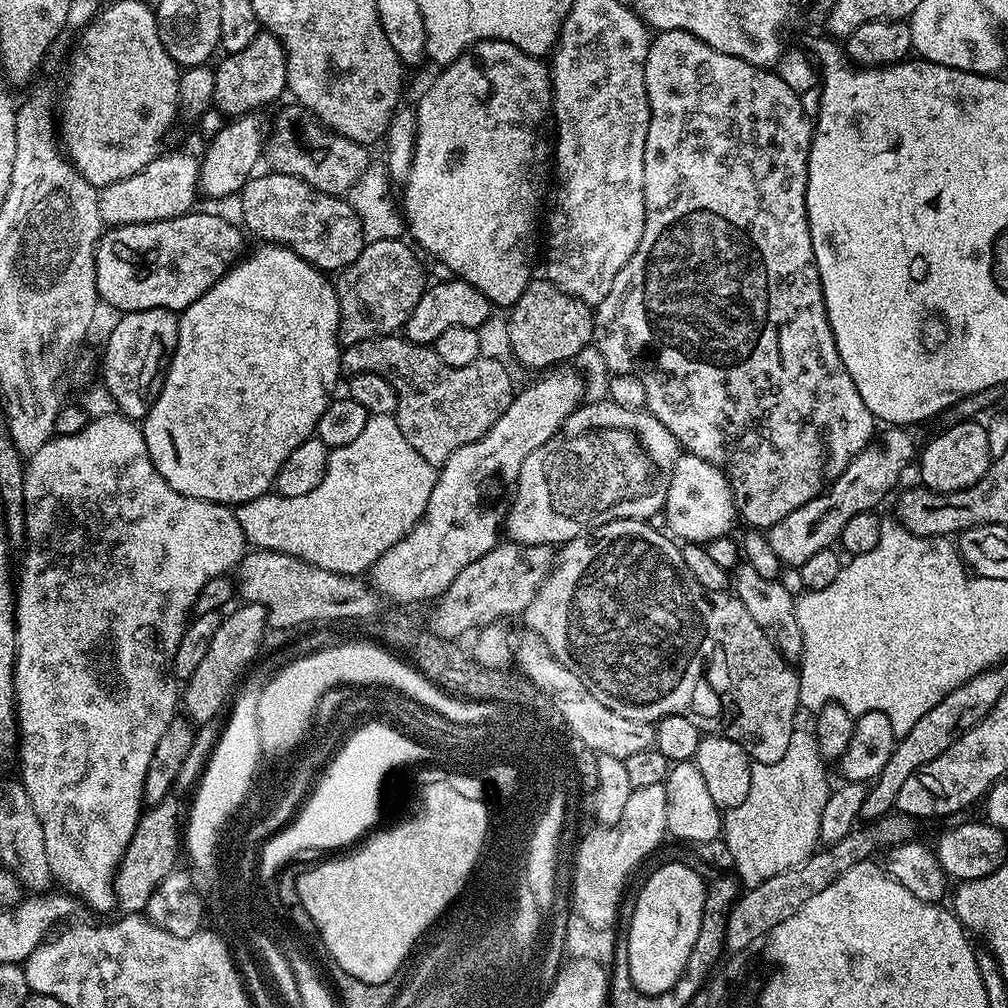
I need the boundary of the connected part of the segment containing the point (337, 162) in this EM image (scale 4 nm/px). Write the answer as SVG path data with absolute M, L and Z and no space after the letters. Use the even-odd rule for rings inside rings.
M284 112L276 120L276 125L271 125L270 135L266 140L266 164L273 172L281 172L282 174L290 174L294 178L298 178L302 182L306 182L310 186L314 186L314 190L322 190L331 196L343 197L349 193L355 183L361 178L364 171L370 165L368 159L369 149L365 145L354 142L350 138L346 138L337 132L331 132L326 125L320 123L315 118L307 118L308 120L299 120L296 116Z

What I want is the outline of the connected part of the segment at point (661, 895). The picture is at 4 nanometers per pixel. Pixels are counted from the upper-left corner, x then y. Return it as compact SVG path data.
M664 864L641 886L632 908L632 921L628 924L626 947L632 987L637 992L657 996L678 982L682 970L688 965L690 950L694 950L694 942L698 942L698 930L702 930L702 910L706 906L707 893L705 877L700 877L688 864Z

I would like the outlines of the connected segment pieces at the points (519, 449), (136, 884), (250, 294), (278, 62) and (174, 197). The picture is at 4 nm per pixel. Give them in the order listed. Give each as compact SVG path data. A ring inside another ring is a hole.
M556 368L543 373L541 380L533 382L529 388L524 388L515 393L506 406L502 418L490 426L490 430L482 438L478 438L472 444L462 446L446 458L446 462L439 465L433 490L431 490L430 501L423 518L397 543L394 544L368 571L369 585L375 589L377 595L402 604L412 602L430 602L438 599L450 584L471 562L477 561L482 554L486 554L498 543L502 530L502 523L497 519L497 512L484 512L480 518L478 511L478 498L480 498L480 484L482 478L486 478L490 472L502 468L506 470L508 478L518 478L522 470L522 462L530 458L538 446L545 444L554 433L560 431L570 413L580 407L585 399L585 379L577 372Z
M169 796L141 817L140 825L135 828L134 837L127 844L126 854L116 869L117 907L123 913L138 914L147 909L163 881L175 871L179 850L181 853L182 828L178 826L178 804L175 797Z
M264 244L257 252L251 252L233 264L229 272L209 292L202 294L202 298L198 298L179 313L178 342L172 351L172 359L168 361L164 385L154 406L142 421L146 450L150 450L150 458L158 474L162 474L162 478L166 478L166 482L170 482L170 486L178 490L178 494L209 500L212 504L239 506L259 496L269 495L270 489L275 485L278 470L282 470L282 462L286 462L286 458L290 458L290 454L294 454L294 450L298 450L298 446L302 446L302 442L309 440L315 433L318 418L322 418L328 401L333 399L335 392L332 391L335 390L336 379L342 371L342 345L336 336L340 325L340 311L333 281L319 268L294 254L294 250L284 248L281 244Z
M267 30L257 32L254 42L246 46L246 50L229 52L223 57L221 64L215 65L214 107L225 117L235 118L255 113L256 108L264 108L272 104L280 95L285 95L288 87L286 78L286 54L282 42Z
M188 152L161 154L138 170L138 174L130 174L130 178L122 178L122 182L99 189L98 214L105 225L113 228L178 218L197 207L199 186L200 162L195 155L192 157Z

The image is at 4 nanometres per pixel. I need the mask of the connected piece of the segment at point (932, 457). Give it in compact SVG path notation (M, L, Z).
M973 419L945 427L938 431L940 433L925 448L923 445L918 456L918 465L920 464L919 483L923 487L943 494L969 488L982 479L986 474L988 465L994 459L994 444L990 439L989 429L987 432L978 423L980 422Z

